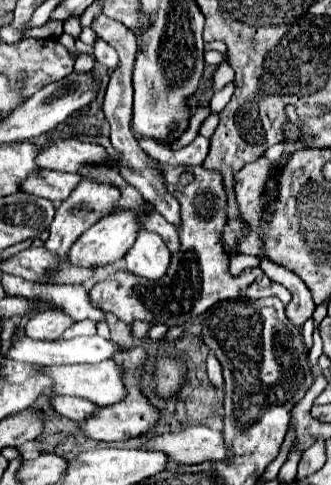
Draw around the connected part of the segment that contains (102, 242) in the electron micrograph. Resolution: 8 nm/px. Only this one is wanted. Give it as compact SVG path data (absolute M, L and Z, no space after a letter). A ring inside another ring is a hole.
M113 210L109 216L101 218L97 224L93 224L89 230L85 230L79 236L79 240L75 240L75 244L69 250L69 258L75 266L87 266L87 268L113 264L113 262L121 260L125 256L125 252L133 246L133 240L137 238L137 228L141 228L141 220L137 220L137 216L133 216L133 212ZM83 254L95 254L95 258L99 258L99 260L89 260L89 256L83 256Z

